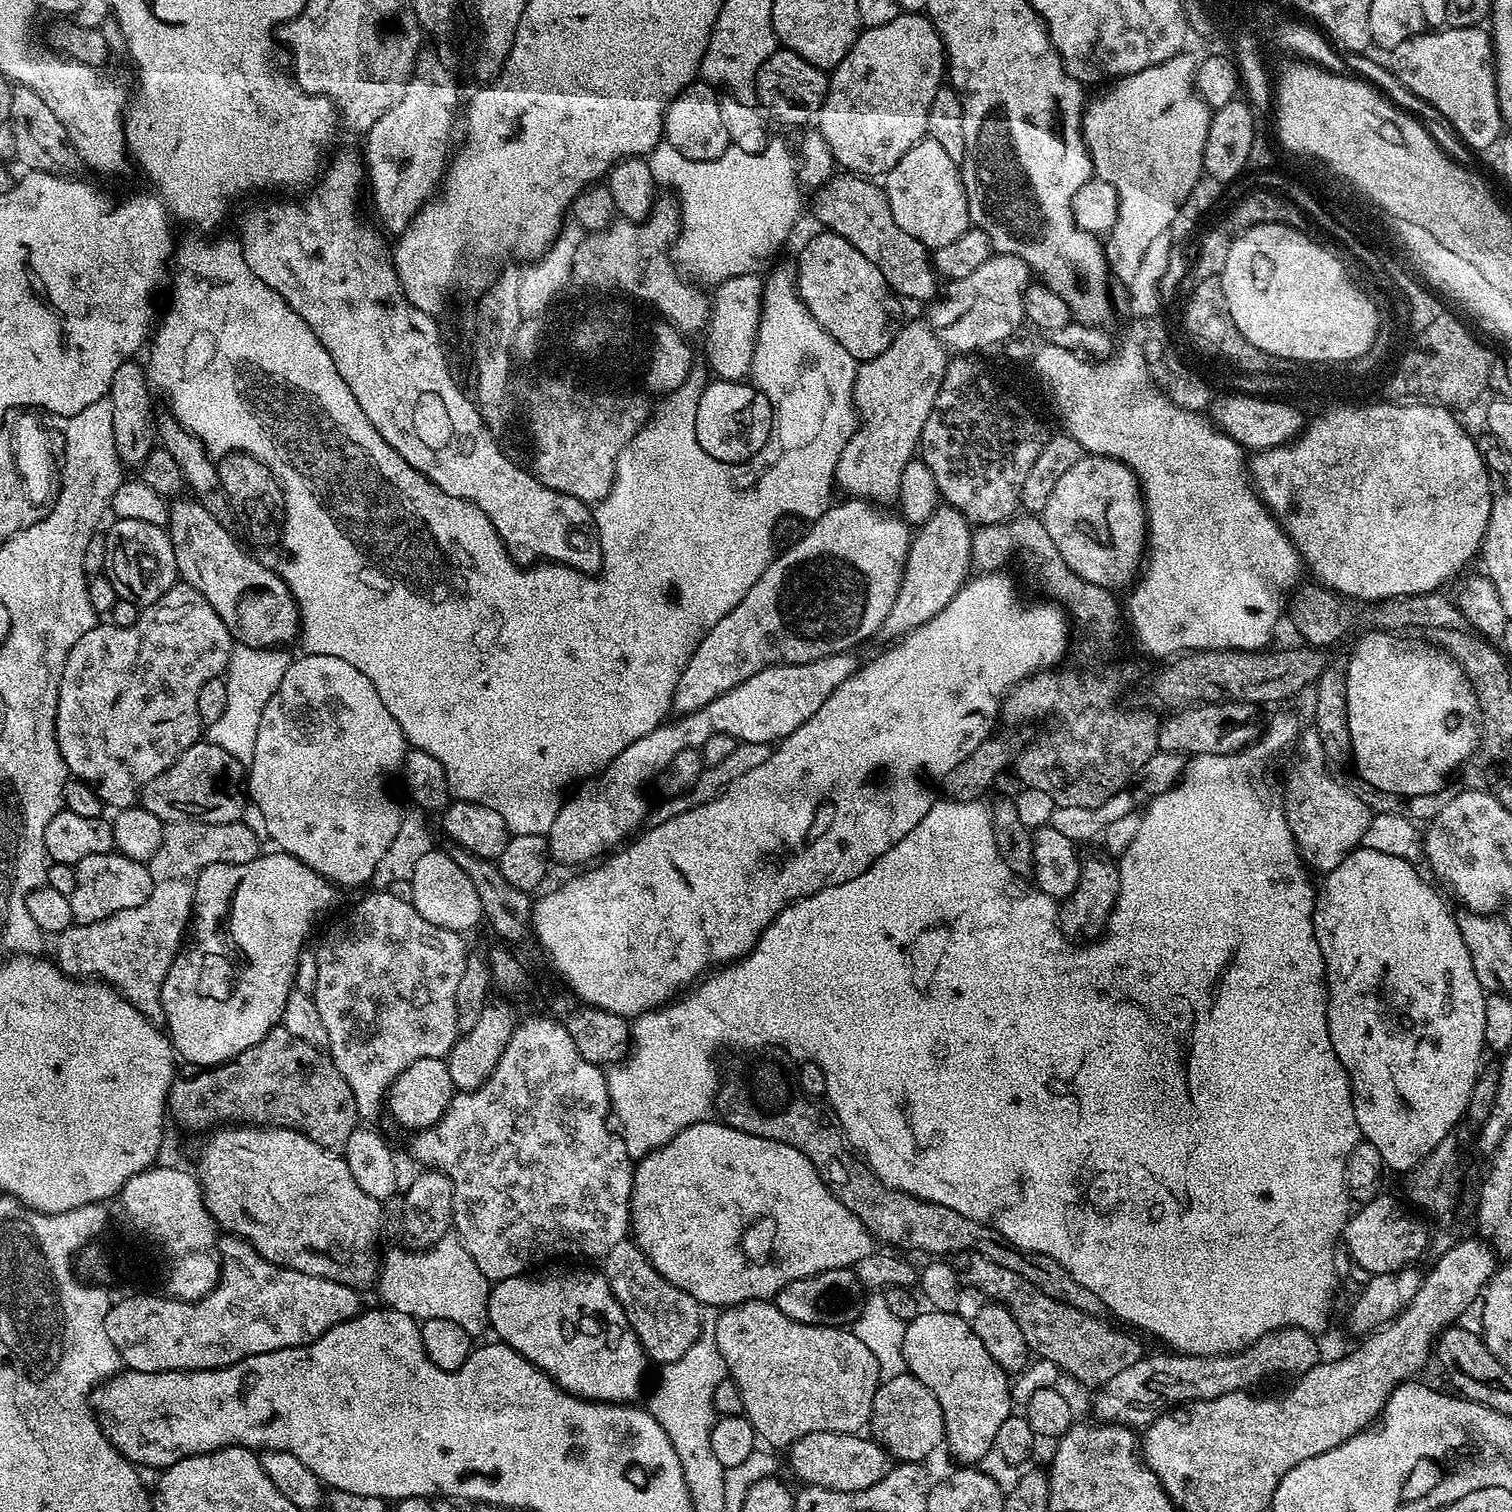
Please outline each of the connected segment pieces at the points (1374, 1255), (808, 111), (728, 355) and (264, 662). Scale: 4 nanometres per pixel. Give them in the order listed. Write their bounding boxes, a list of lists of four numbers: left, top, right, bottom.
[[1342,1200,1430,1275],[756,47,830,124],[704,273,764,381],[206,654,293,765]]

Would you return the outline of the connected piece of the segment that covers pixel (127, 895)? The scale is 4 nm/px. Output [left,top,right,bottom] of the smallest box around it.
[67,850,152,924]

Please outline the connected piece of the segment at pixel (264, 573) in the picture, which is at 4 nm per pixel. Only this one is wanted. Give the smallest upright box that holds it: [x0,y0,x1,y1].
[166,498,300,650]

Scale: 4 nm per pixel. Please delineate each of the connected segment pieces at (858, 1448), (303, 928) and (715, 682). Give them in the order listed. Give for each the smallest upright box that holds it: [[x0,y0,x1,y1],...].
[[787,1432,894,1494],[162,850,337,1066],[672,498,913,716]]

